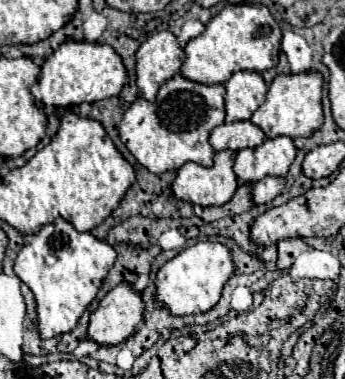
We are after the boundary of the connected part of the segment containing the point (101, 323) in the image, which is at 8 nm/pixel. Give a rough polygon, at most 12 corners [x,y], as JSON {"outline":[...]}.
{"outline":[[130,284],[110,290],[90,316],[88,338],[122,344],[142,322]]}

